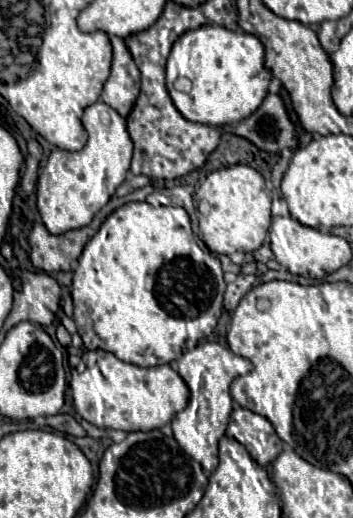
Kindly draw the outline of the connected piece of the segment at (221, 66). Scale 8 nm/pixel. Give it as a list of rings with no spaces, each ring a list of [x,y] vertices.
[[[207,24],[199,29],[183,33],[175,43],[166,62],[166,86],[177,107],[177,111],[193,123],[203,123],[209,127],[223,127],[239,123],[249,117],[267,95],[271,83],[271,73],[263,67],[263,45],[257,37],[241,29],[231,31],[221,25]]]

